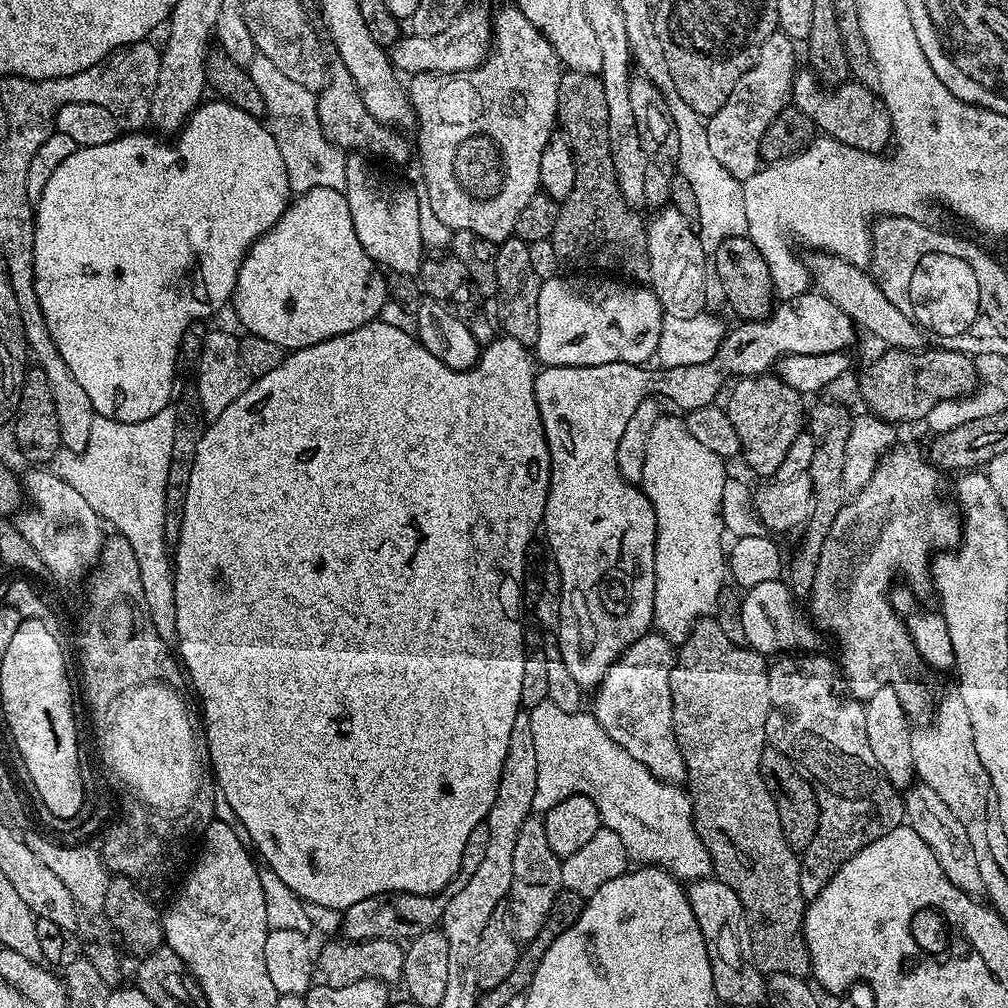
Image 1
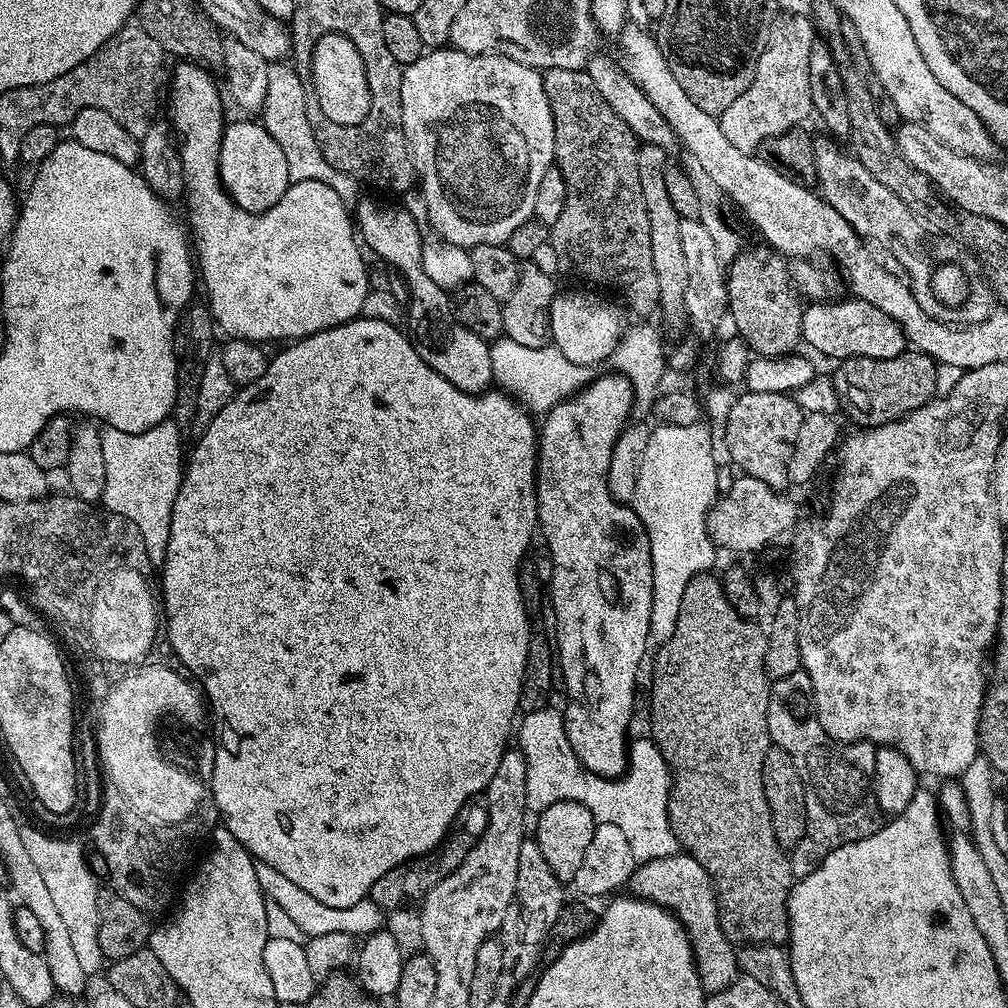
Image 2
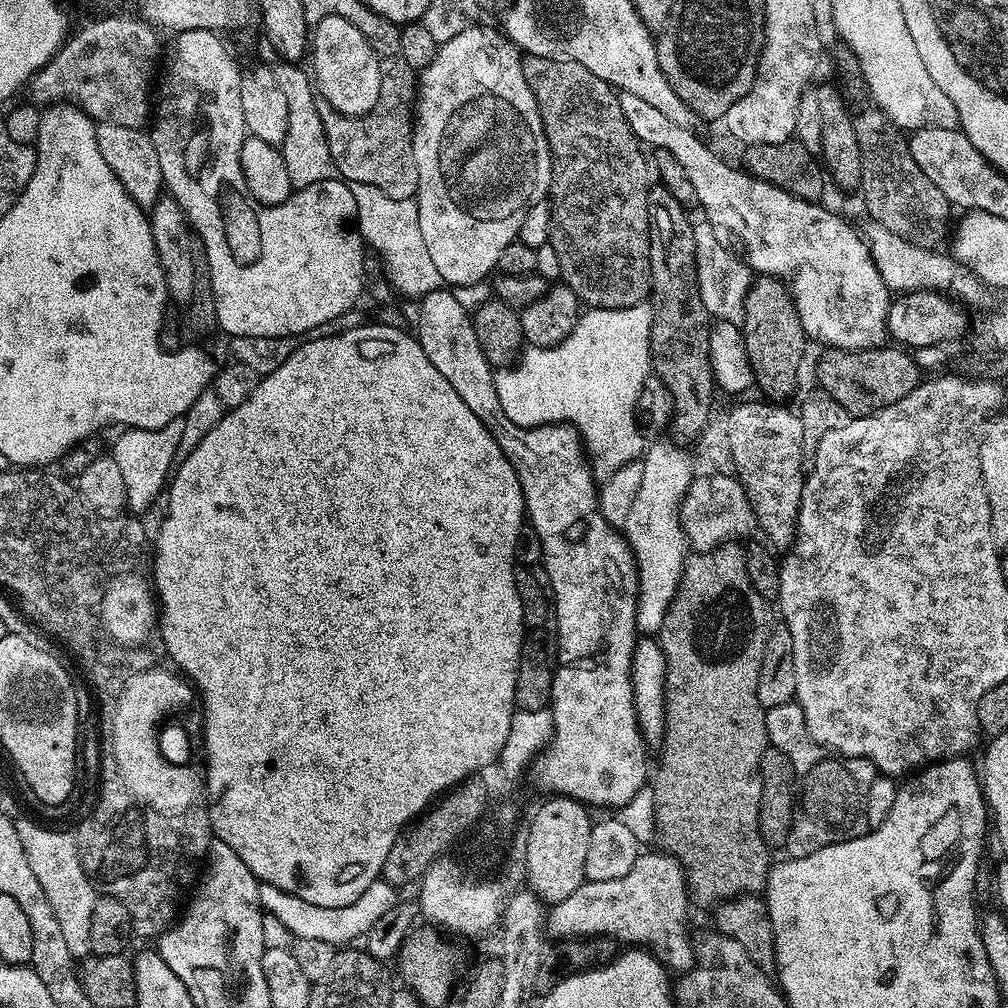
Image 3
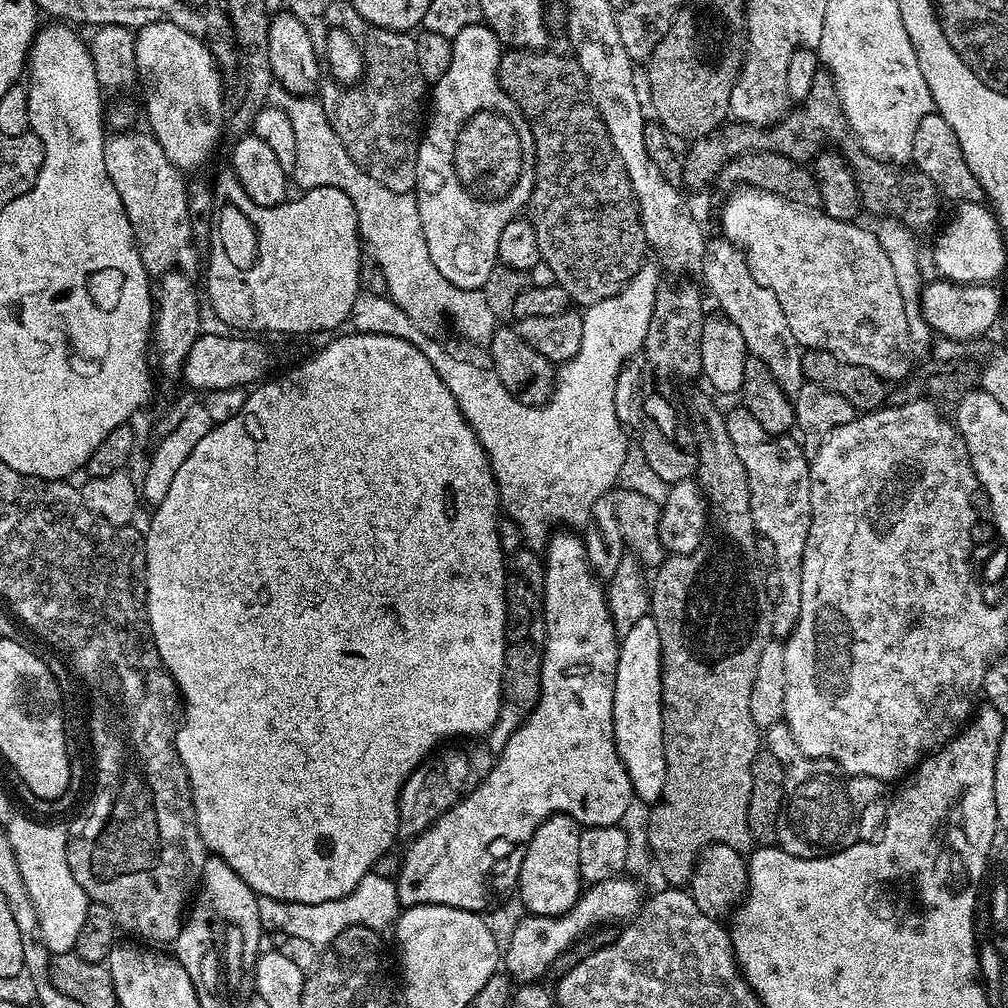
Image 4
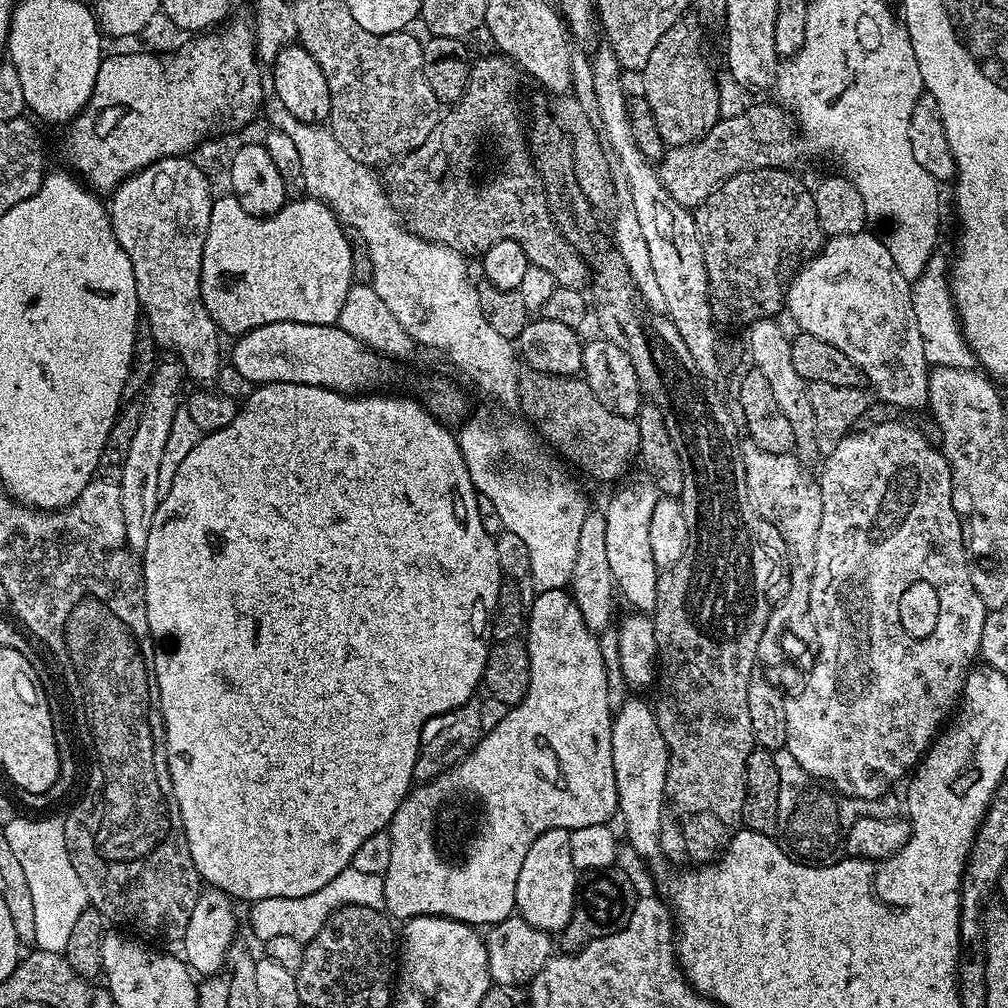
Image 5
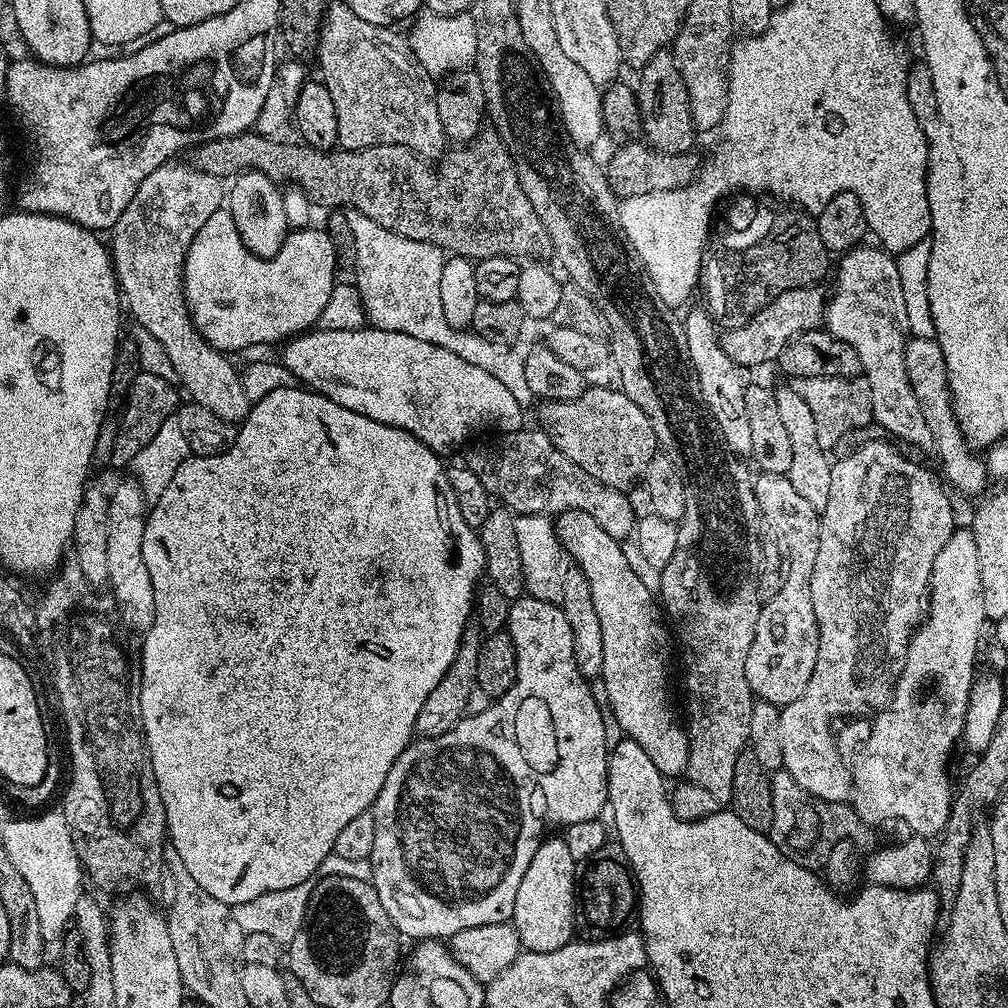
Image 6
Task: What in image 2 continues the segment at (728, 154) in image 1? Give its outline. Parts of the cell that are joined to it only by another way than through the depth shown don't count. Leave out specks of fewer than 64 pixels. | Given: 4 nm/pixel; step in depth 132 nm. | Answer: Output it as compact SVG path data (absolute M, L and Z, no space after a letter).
M777 15L768 29L768 41L764 43L764 53L758 58L756 69L752 71L752 81L718 119L722 134L738 146L738 150L755 153L766 138L799 128L807 116L813 115L810 98L810 50L818 39L808 16Z

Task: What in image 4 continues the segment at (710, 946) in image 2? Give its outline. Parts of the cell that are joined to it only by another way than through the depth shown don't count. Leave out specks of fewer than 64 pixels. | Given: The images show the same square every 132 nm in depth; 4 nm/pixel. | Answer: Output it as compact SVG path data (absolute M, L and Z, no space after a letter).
M621 874L606 882L587 885L576 904L561 916L521 915L521 920L513 926L512 933L508 936L508 948L506 944L502 952L503 971L521 985L543 981L543 976L549 975L554 958L572 947L581 936L591 933L597 926L604 926L600 924L619 925L621 922L631 921L640 911L642 895L640 896L639 886L626 877L627 875Z

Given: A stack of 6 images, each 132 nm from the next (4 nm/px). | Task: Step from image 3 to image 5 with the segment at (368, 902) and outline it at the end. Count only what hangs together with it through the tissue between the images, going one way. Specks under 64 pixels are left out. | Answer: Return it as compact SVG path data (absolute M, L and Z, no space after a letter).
M349 866L346 870L342 870L342 874L338 874L338 878L326 882L322 890L314 890L314 894L306 894L302 898L262 898L255 901L249 907L252 909L248 912L248 920L252 923L252 932L257 936L257 941L263 942L270 938L298 938L298 942L305 945L314 938L314 934L318 934L318 930L322 930L322 926L328 921L332 912L336 912L347 904L383 909L384 877L378 874L365 874Z

